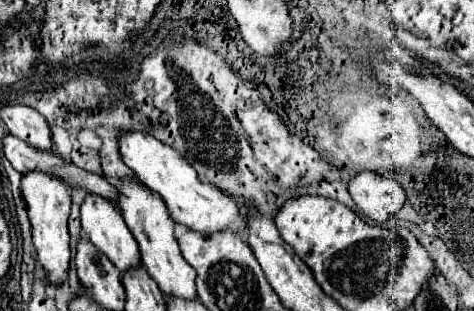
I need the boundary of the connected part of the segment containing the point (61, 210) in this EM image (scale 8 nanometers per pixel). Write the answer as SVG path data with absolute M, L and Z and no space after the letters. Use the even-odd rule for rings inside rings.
M38 169L28 171L22 175L22 195L26 201L28 217L34 231L34 247L38 251L38 261L48 271L48 279L52 285L58 285L68 277L68 265L70 265L70 235L68 235L68 215L70 215L70 187L48 173L42 173Z

